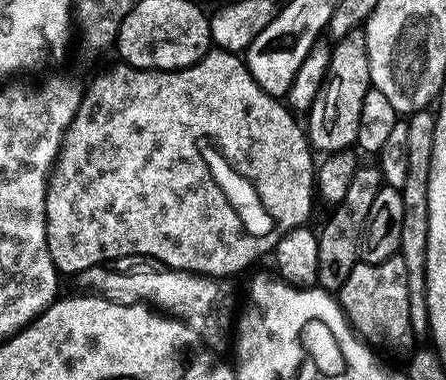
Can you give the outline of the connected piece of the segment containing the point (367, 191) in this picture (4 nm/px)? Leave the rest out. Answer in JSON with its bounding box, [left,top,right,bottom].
[317,165,383,292]

